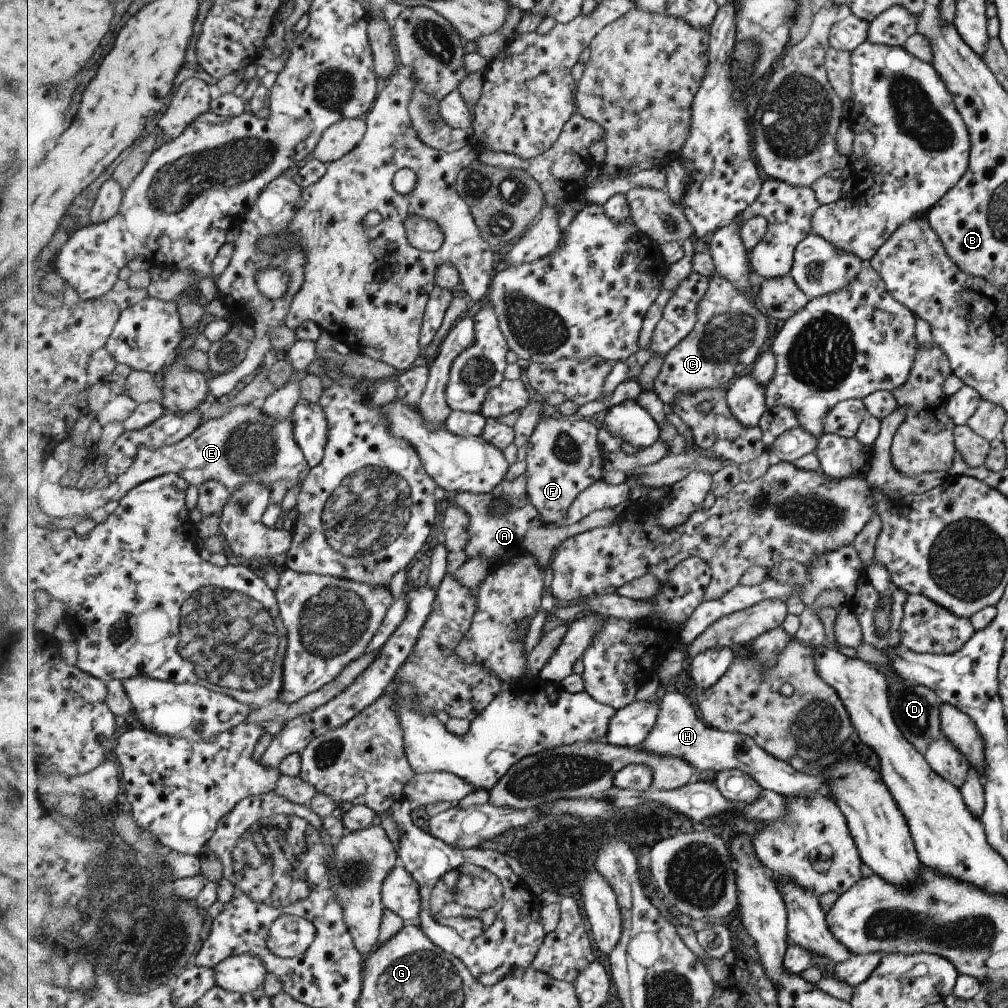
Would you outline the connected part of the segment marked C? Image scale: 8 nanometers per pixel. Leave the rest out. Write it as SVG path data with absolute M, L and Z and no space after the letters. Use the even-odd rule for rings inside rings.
M718 273L710 278L709 292L699 302L697 308L697 326L680 344L677 344L665 357L664 366L654 385L654 392L664 404L673 404L681 394L695 394L699 390L707 388L725 387L728 382L735 380L735 376L741 376L745 368L753 366L757 358L762 354L763 344L769 340L771 332L771 318L764 308L753 306L753 300L741 292L735 284L731 284L727 278Z

